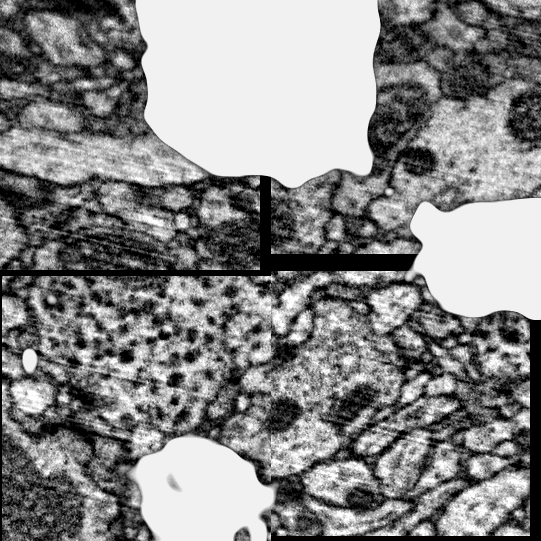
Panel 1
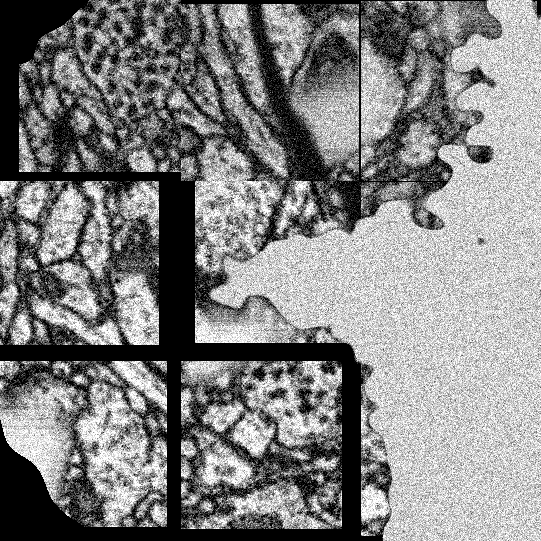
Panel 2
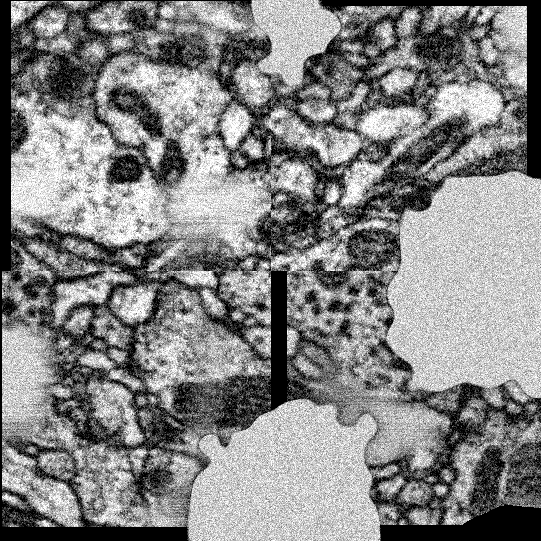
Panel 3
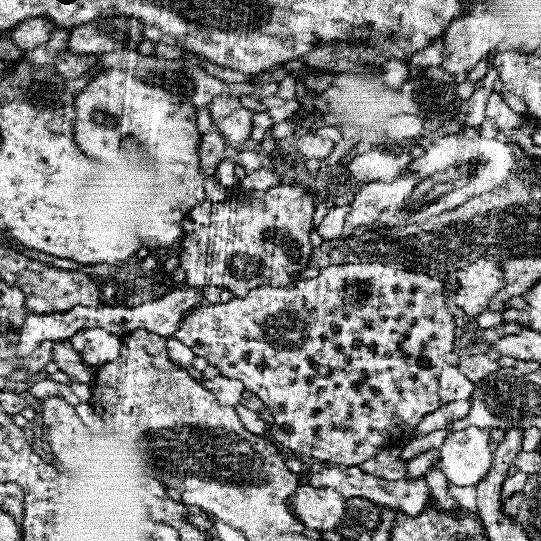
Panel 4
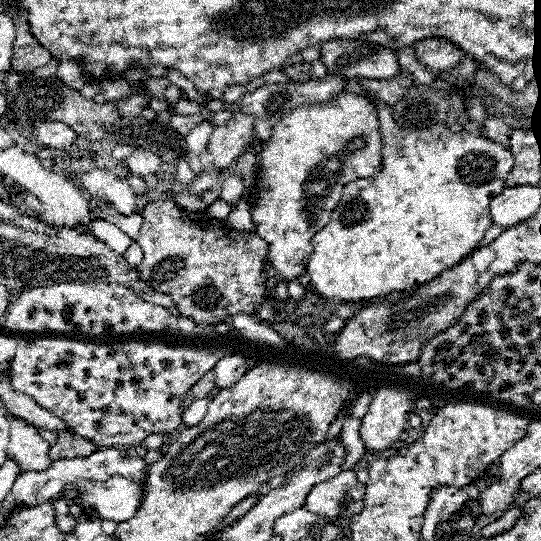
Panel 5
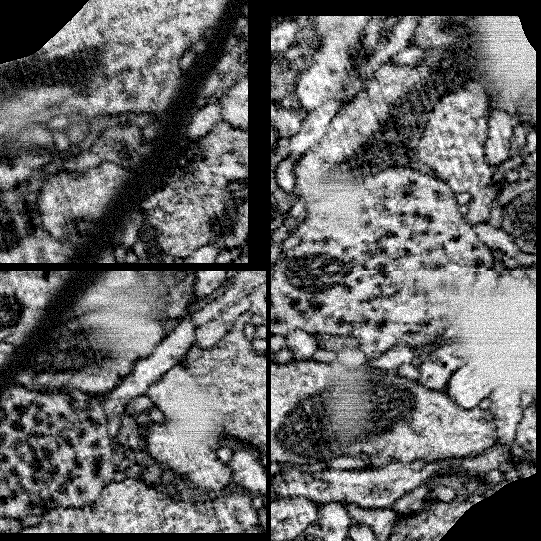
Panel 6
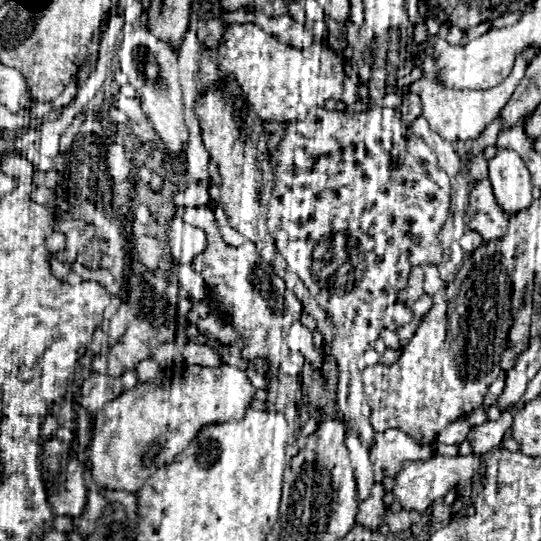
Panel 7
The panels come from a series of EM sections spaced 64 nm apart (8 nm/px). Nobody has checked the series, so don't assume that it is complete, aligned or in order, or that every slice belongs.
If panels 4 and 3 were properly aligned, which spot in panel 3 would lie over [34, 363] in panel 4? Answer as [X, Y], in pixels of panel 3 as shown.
[72, 334]

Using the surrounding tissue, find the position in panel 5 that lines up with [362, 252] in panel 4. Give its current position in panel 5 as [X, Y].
[90, 269]

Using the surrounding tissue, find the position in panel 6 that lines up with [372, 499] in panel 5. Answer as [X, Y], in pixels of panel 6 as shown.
[260, 528]

